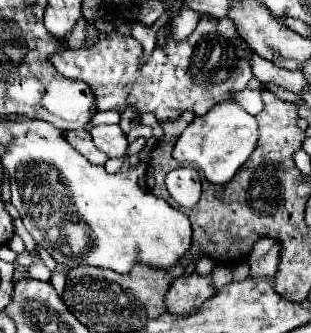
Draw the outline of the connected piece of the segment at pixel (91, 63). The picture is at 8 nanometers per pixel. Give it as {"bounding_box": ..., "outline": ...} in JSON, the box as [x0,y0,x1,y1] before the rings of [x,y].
{"bounding_box":[50,16,252,122],"outline":[[[200,16],[196,30],[190,34],[190,38],[184,38],[184,42],[172,38],[172,26],[166,26],[164,34],[164,46],[158,44],[148,58],[142,58],[144,48],[132,36],[124,36],[120,32],[98,32],[98,42],[94,46],[80,50],[64,50],[60,54],[54,54],[50,62],[64,78],[86,82],[92,88],[96,96],[96,110],[116,110],[122,114],[126,108],[132,108],[138,114],[154,114],[158,122],[174,122],[186,110],[192,110],[196,116],[202,116],[218,102],[232,100],[232,94],[244,90],[248,80],[252,78],[250,46],[236,34],[234,22],[230,18]]]}

